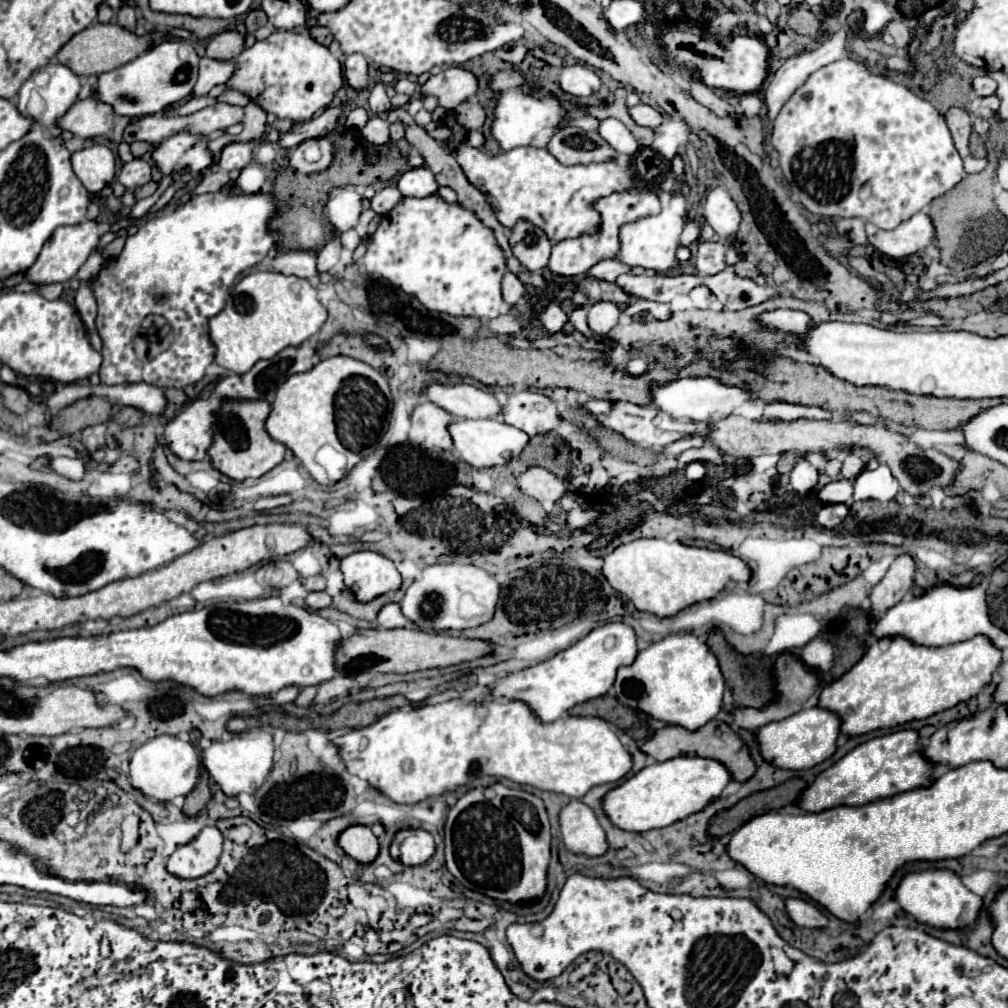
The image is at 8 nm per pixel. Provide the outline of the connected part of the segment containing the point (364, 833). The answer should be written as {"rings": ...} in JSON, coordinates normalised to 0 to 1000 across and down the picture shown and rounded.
{"rings":[[[347,819],[337,827],[337,841],[357,857],[367,857],[375,849],[375,831],[365,819]]]}

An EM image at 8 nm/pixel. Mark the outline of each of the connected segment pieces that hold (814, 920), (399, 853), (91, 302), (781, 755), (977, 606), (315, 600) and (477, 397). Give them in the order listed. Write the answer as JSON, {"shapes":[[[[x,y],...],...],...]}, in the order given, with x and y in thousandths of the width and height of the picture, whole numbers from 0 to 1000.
{"shapes":[[[[782,891],[780,903],[786,915],[796,921],[815,921],[821,915],[821,911],[806,895],[800,895],[794,891]]],[[[399,823],[393,827],[387,849],[401,859],[417,859],[431,847],[431,831],[423,823]]],[[[81,280],[75,290],[75,308],[81,315],[81,319],[85,319],[85,329],[91,331],[93,317],[95,317],[95,298],[91,294],[91,286],[85,280]]],[[[804,702],[786,708],[774,716],[764,716],[750,724],[750,736],[754,740],[754,748],[760,756],[770,762],[780,764],[802,764],[819,752],[823,752],[829,744],[829,732],[833,728],[833,712],[817,702]]],[[[942,579],[927,581],[915,591],[907,591],[903,595],[895,595],[889,601],[885,601],[879,607],[879,613],[875,611],[869,619],[865,631],[869,633],[883,633],[883,631],[895,631],[911,641],[940,641],[954,635],[965,633],[968,629],[976,629],[982,633],[984,627],[984,639],[990,641],[990,621],[982,623],[984,615],[980,613],[978,603],[978,589],[974,587],[974,581],[960,581],[960,583],[948,583]]],[[[308,587],[304,591],[304,599],[308,605],[317,605],[317,603],[325,603],[329,599],[329,593],[323,587]]],[[[427,381],[421,391],[442,409],[454,415],[492,415],[498,411],[498,401],[490,389],[480,389],[468,381],[438,383]]]]}

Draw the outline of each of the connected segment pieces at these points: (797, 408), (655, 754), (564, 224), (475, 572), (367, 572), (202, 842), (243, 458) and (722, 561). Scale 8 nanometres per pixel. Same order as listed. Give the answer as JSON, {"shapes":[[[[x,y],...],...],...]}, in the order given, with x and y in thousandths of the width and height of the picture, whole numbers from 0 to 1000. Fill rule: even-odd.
{"shapes":[[[[762,399],[758,403],[756,417],[776,417],[776,419],[788,419],[792,415],[804,415],[804,417],[821,417],[825,411],[815,405],[808,403],[796,403],[796,401],[782,401],[782,399]]],[[[704,714],[698,722],[690,724],[690,726],[685,726],[685,724],[679,724],[675,720],[659,720],[655,722],[647,732],[643,732],[641,736],[635,738],[635,744],[653,754],[653,756],[659,756],[659,754],[665,754],[665,752],[671,752],[671,750],[694,750],[694,752],[708,752],[712,756],[716,756],[722,764],[724,764],[724,770],[726,774],[730,776],[740,776],[742,772],[746,772],[750,760],[742,748],[742,742],[736,738],[736,734],[724,726],[724,720],[720,716],[714,716],[714,714]]],[[[456,143],[452,145],[450,153],[464,179],[482,192],[496,222],[508,226],[512,218],[522,216],[528,222],[538,224],[548,240],[571,236],[579,230],[589,230],[595,220],[595,212],[587,206],[587,200],[595,194],[603,194],[607,190],[629,185],[627,165],[617,167],[611,161],[558,165],[540,147],[510,147],[506,151],[488,155],[474,147],[464,147]]],[[[429,560],[421,563],[421,571],[411,575],[409,581],[403,585],[401,595],[395,599],[383,599],[375,609],[375,621],[379,623],[401,623],[405,615],[421,625],[460,625],[482,619],[492,605],[492,597],[496,593],[496,579],[478,563],[468,560]]],[[[361,546],[339,556],[343,583],[355,597],[367,597],[383,587],[397,583],[399,573],[393,562],[379,550]]],[[[214,819],[202,821],[190,835],[175,841],[167,851],[167,865],[175,871],[200,871],[216,859],[220,847],[220,827]]],[[[226,397],[218,407],[218,417],[212,427],[212,440],[206,446],[206,452],[214,466],[224,470],[230,476],[254,476],[260,470],[268,468],[282,456],[282,440],[270,437],[262,425],[262,419],[268,411],[268,401],[264,397]]],[[[655,534],[629,536],[613,542],[599,554],[597,567],[605,581],[625,593],[633,605],[651,611],[671,611],[690,597],[706,595],[722,577],[742,577],[746,571],[744,563],[720,546],[688,544]]]]}

